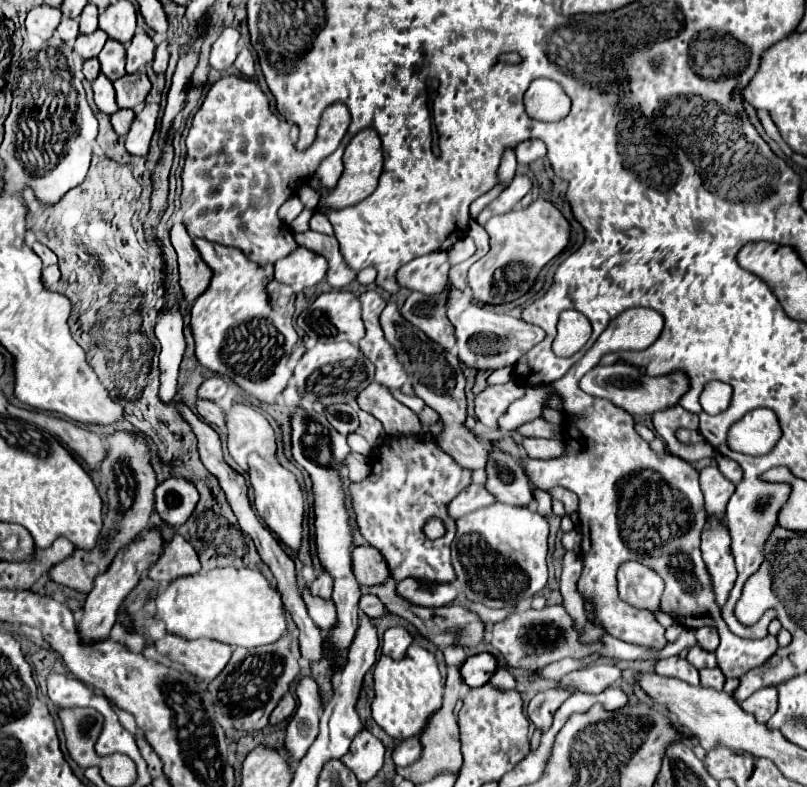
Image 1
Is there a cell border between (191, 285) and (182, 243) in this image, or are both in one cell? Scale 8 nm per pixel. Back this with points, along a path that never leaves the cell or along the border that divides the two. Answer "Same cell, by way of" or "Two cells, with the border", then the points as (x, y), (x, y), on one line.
Same cell, by way of (182, 264)

